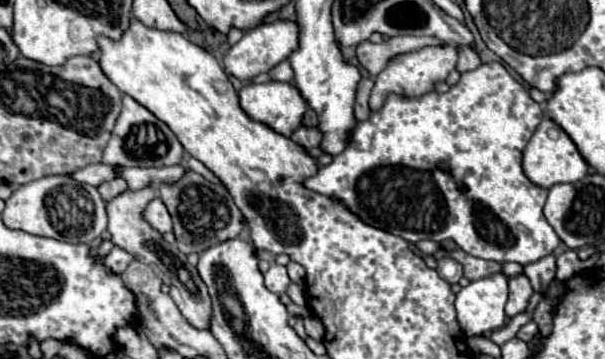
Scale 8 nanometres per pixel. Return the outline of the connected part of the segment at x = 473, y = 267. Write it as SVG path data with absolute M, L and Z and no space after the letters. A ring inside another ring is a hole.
M452 250L452 252L436 252L434 254L436 258L442 258L442 256L450 256L454 260L458 260L462 266L464 266L464 276L468 280L478 280L478 278L484 278L484 276L490 276L490 274L496 274L500 272L500 264L498 262L492 262L492 260L482 260L482 258L476 258L476 256L468 256L464 250Z

